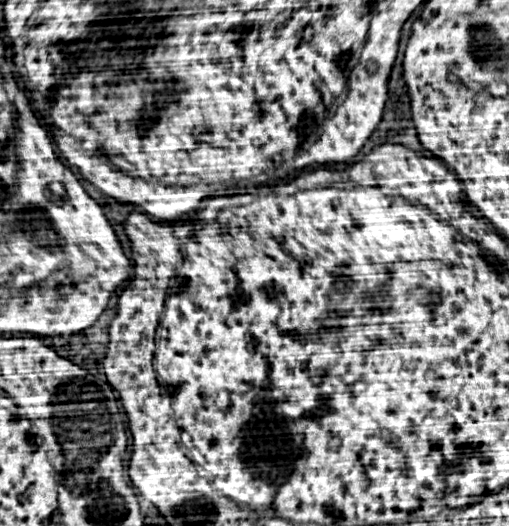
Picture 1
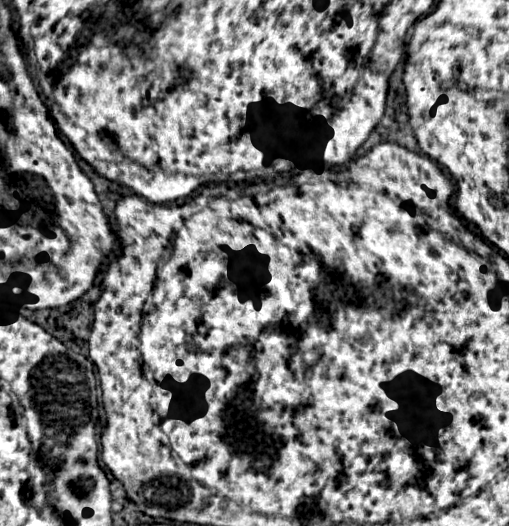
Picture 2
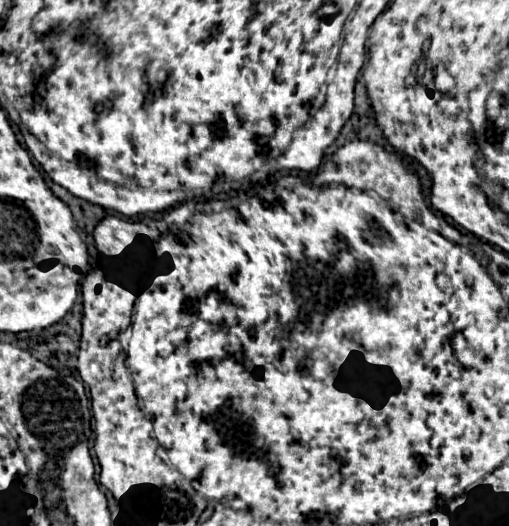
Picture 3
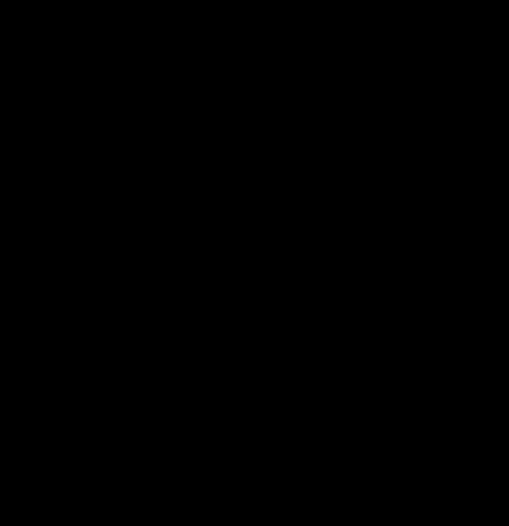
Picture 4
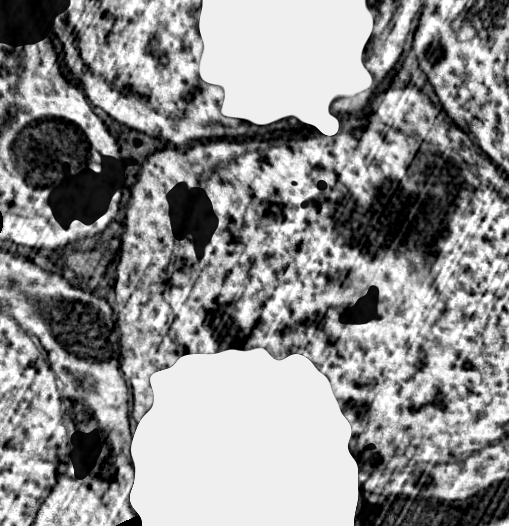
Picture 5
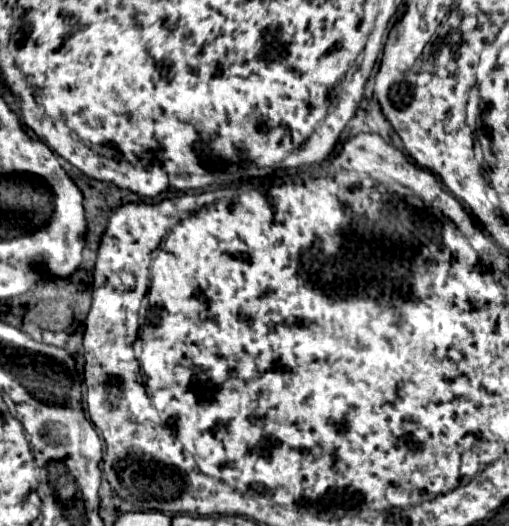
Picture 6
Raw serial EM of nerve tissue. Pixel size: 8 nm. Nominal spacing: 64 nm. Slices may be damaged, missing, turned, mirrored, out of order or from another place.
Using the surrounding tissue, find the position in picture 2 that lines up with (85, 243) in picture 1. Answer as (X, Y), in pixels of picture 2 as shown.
(80, 220)

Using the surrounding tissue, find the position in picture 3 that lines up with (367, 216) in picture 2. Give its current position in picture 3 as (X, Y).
(348, 214)

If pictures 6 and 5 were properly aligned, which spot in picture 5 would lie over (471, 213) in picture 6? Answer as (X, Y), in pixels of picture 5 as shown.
(504, 174)

